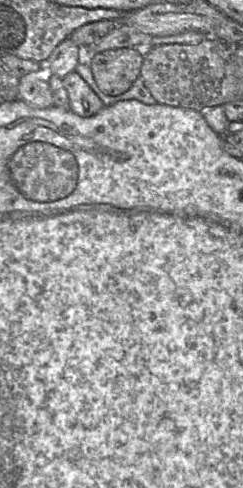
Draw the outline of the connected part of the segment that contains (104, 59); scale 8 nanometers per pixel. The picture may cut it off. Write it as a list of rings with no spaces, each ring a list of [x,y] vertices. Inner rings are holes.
[[[135,48],[111,49],[88,57],[94,80],[108,96],[127,92],[140,76],[143,56]]]

